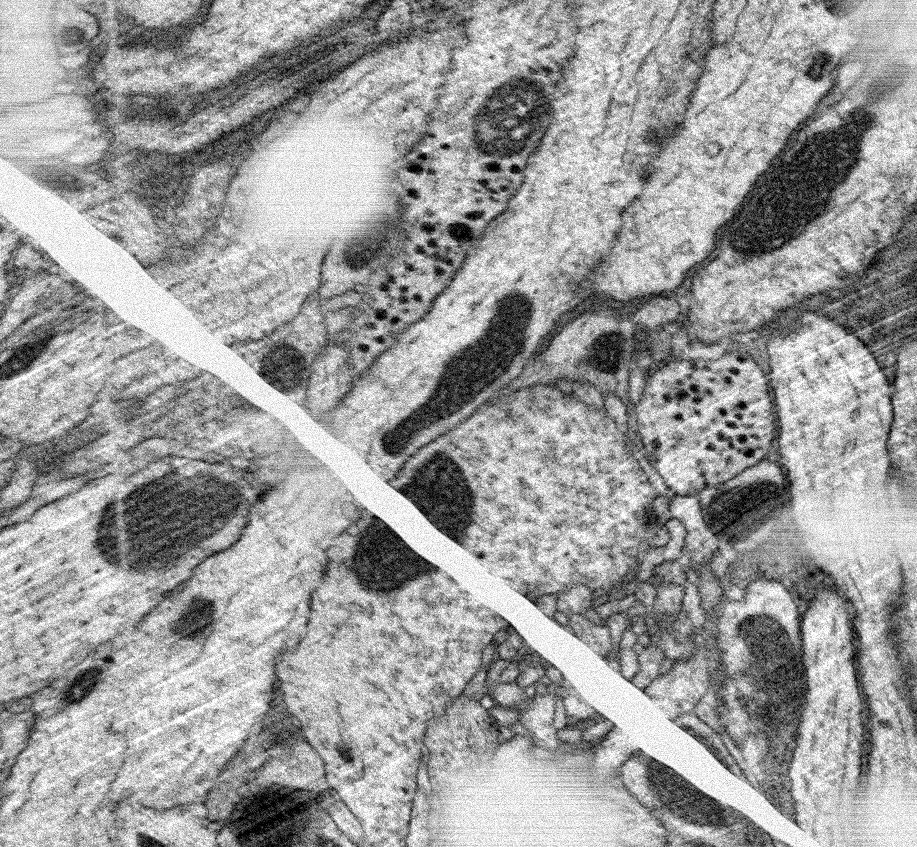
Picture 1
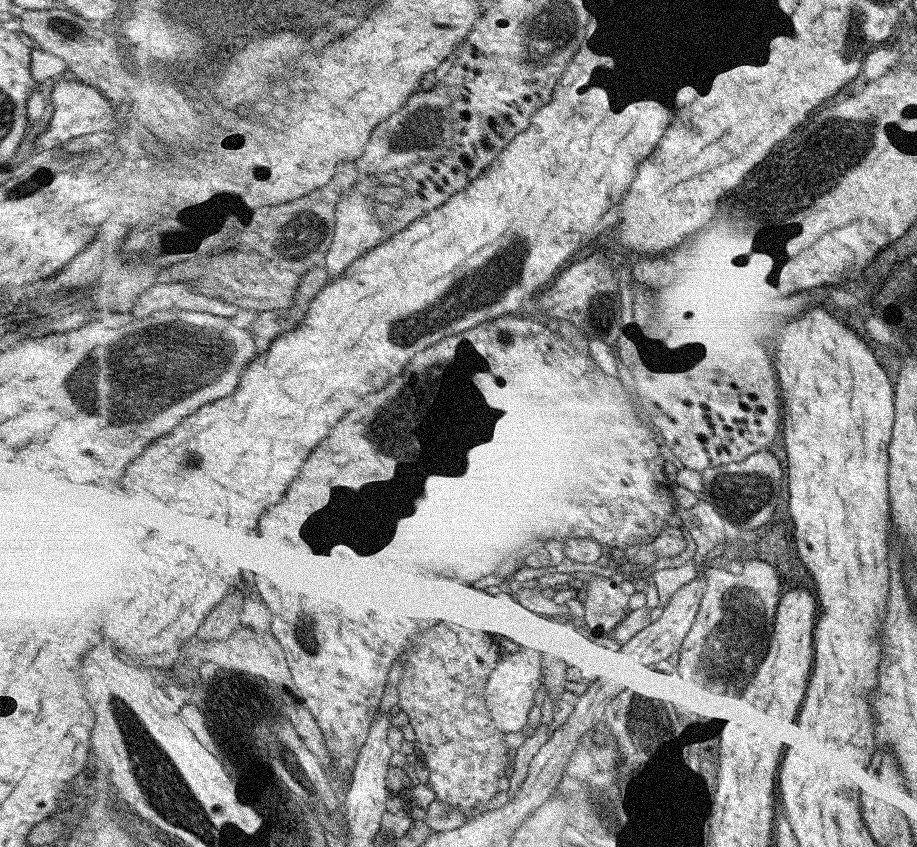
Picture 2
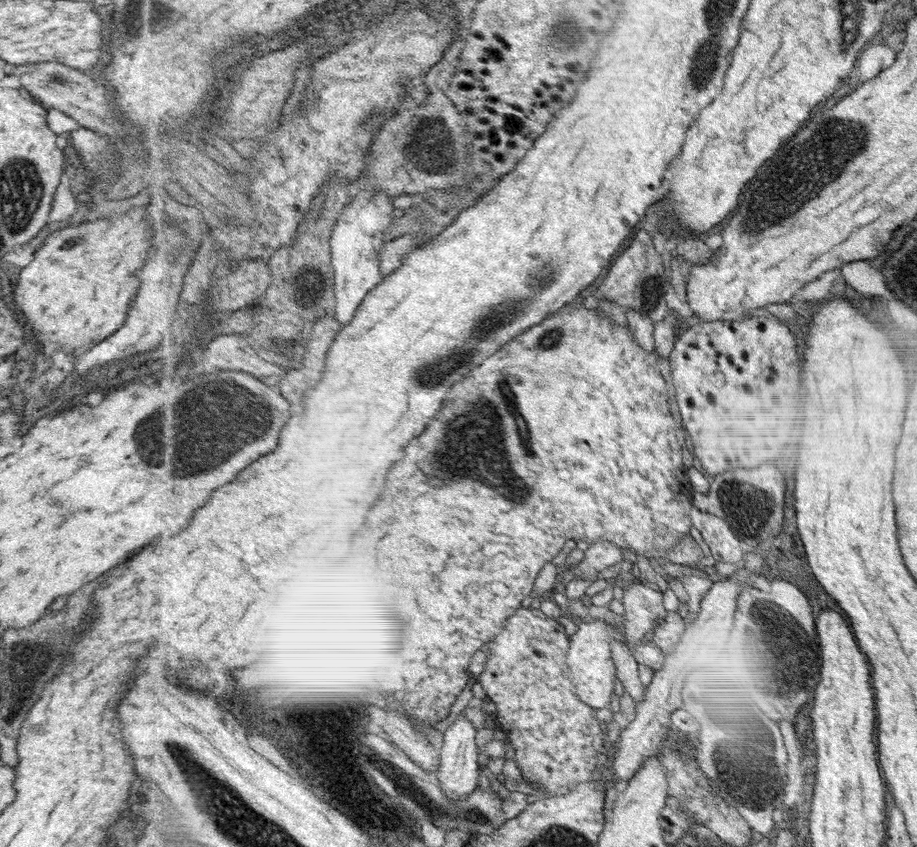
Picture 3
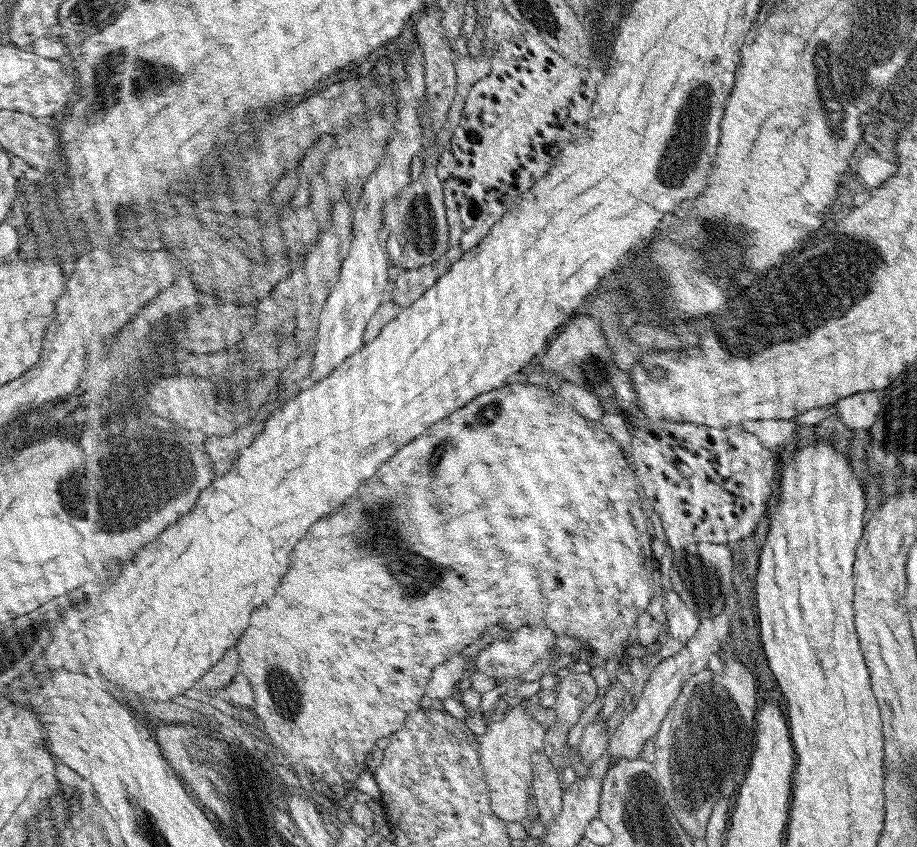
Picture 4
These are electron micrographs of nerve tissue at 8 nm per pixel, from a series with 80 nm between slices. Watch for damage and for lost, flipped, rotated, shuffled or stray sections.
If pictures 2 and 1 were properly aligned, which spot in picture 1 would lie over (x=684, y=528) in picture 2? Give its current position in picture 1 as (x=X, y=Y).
(x=682, y=562)

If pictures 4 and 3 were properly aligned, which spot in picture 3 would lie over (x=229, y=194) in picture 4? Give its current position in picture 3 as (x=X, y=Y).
(x=242, y=138)

